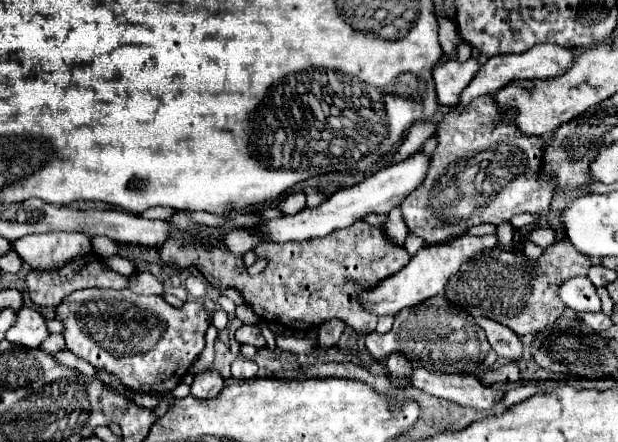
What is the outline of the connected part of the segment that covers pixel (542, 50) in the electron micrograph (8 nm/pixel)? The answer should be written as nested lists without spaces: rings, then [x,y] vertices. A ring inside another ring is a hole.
[[[536,45],[532,49],[528,49],[528,53],[520,53],[520,55],[500,55],[500,57],[490,57],[478,71],[478,75],[472,79],[472,83],[462,91],[460,95],[460,103],[456,105],[456,109],[464,109],[464,105],[468,105],[474,97],[480,95],[488,95],[488,93],[496,93],[498,89],[502,89],[504,85],[508,85],[514,79],[548,79],[548,77],[560,77],[562,73],[568,71],[568,67],[572,67],[574,61],[574,51],[572,49],[564,49],[562,45]]]

